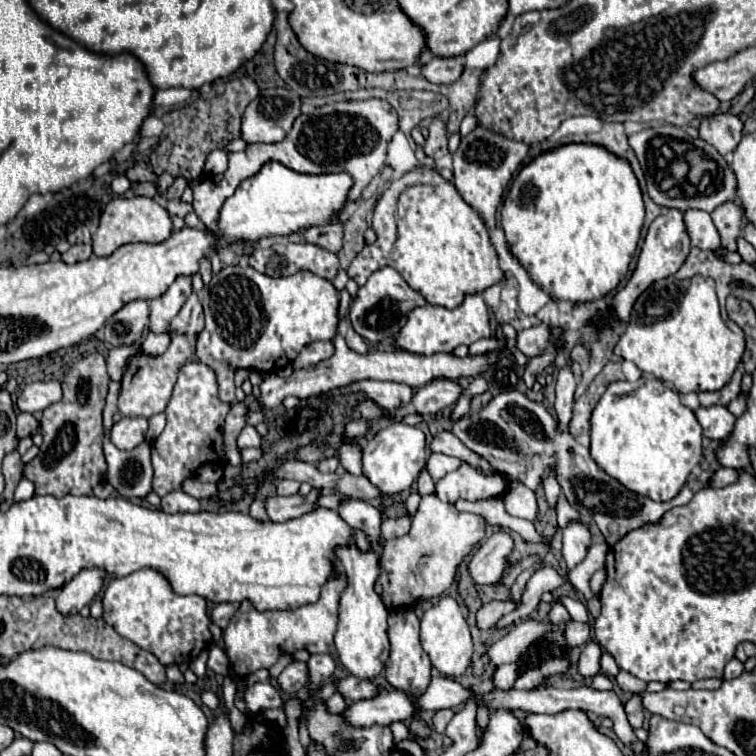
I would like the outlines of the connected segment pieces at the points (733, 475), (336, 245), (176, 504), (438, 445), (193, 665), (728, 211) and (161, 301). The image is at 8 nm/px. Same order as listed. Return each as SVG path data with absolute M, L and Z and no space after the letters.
M720 467L714 472L708 484L716 488L722 488L734 483L738 479L738 476L739 472L737 470L728 467Z
M344 210L334 212L334 218L330 224L312 226L308 230L302 230L300 234L312 244L318 244L330 252L340 252L342 250L342 238L344 238L344 222L340 218L342 214L344 214Z
M170 492L162 498L162 504L160 504L160 510L162 512L198 512L200 510L200 502L196 498L192 498L190 494L186 492Z
M448 430L438 432L438 436L432 438L430 450L442 452L442 454L448 454L448 456L456 456L456 458L472 464L472 466L478 466L478 470L492 472L490 464L484 458L478 458L478 454L474 454L472 450L466 450L466 446L462 446L462 442L458 442L458 438L454 438L454 434L448 432Z
M204 650L194 662L190 662L190 670L192 670L198 678L204 678L204 676L206 676L206 660L208 660L208 652Z
M728 202L726 206L720 206L718 210L714 210L712 218L714 218L714 224L718 226L722 246L728 252L736 252L736 242L740 238L742 228L746 226L744 208L740 204L736 204L736 202Z
M178 276L172 286L158 298L150 300L150 330L166 330L170 318L178 314L186 298L192 294L192 276Z

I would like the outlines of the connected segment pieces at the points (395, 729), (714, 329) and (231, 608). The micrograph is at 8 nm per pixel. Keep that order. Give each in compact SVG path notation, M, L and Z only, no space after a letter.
M394 722L394 724L390 724L390 730L392 730L392 736L394 736L394 742L396 742L396 744L400 744L402 740L406 740L406 738L410 736L410 730L408 730L408 726L406 726L404 722Z
M670 276L658 280L648 290L644 290L634 302L630 322L626 326L626 332L620 336L618 346L614 348L614 356L626 358L634 362L642 372L650 372L656 378L662 378L668 386L672 386L680 394L720 390L730 382L746 348L741 328L723 313L724 305L724 302L720 302L720 298L716 296L712 278L678 280Z
M228 602L216 604L216 608L212 610L212 622L220 628L226 628L226 624L234 612L236 612L236 604L228 604Z

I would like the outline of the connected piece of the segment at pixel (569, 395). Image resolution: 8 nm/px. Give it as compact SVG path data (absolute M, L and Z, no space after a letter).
M570 362L560 370L558 380L556 380L556 414L558 414L558 430L568 430L570 420L572 420L572 406L574 406L574 390L576 382L570 372Z

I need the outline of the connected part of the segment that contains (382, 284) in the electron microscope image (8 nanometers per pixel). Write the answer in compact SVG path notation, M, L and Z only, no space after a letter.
M390 266L386 268L380 268L376 270L366 286L360 286L358 288L358 294L354 298L354 304L350 308L350 322L354 326L354 330L370 340L370 342L382 342L382 340L392 340L398 330L406 324L406 314L408 314L408 308L410 312L418 306L426 306L426 300L420 292L416 292L414 288L408 286L408 282Z

